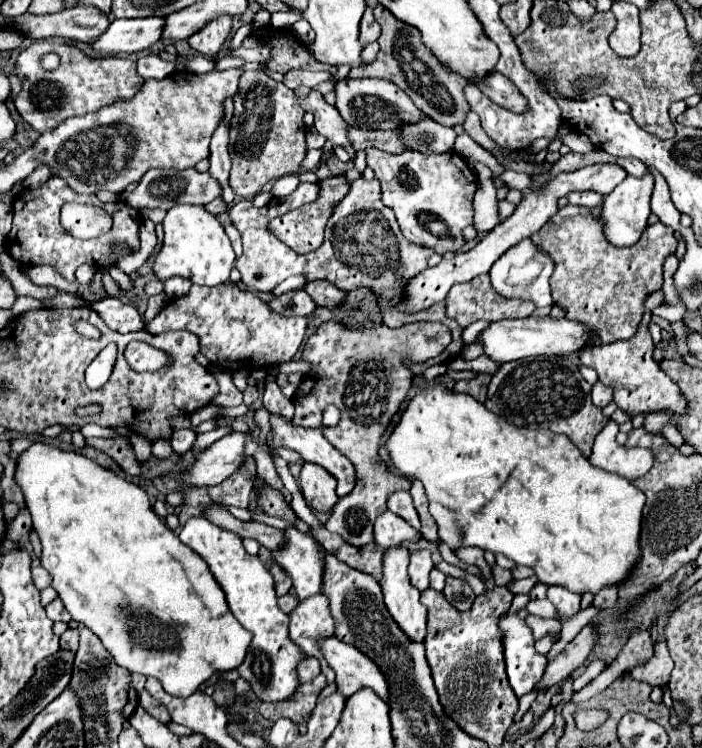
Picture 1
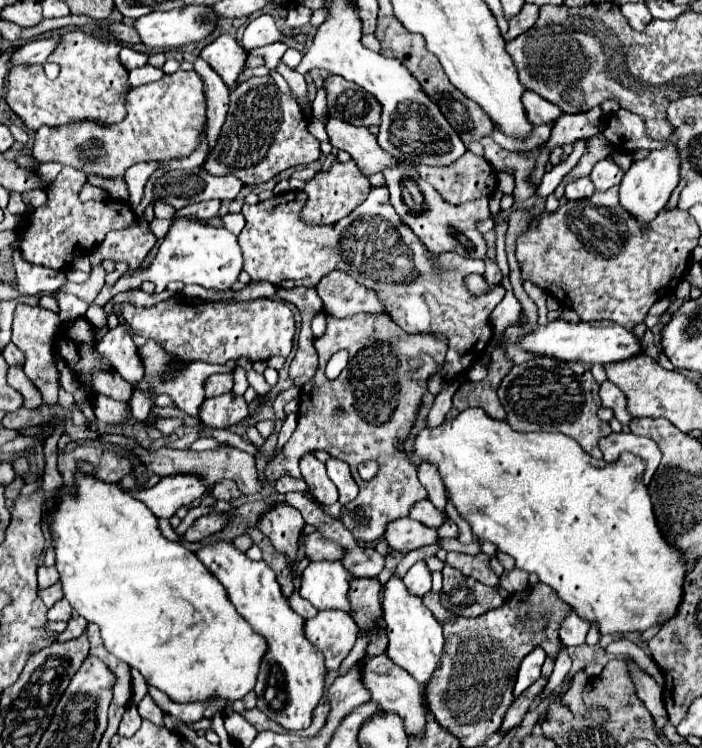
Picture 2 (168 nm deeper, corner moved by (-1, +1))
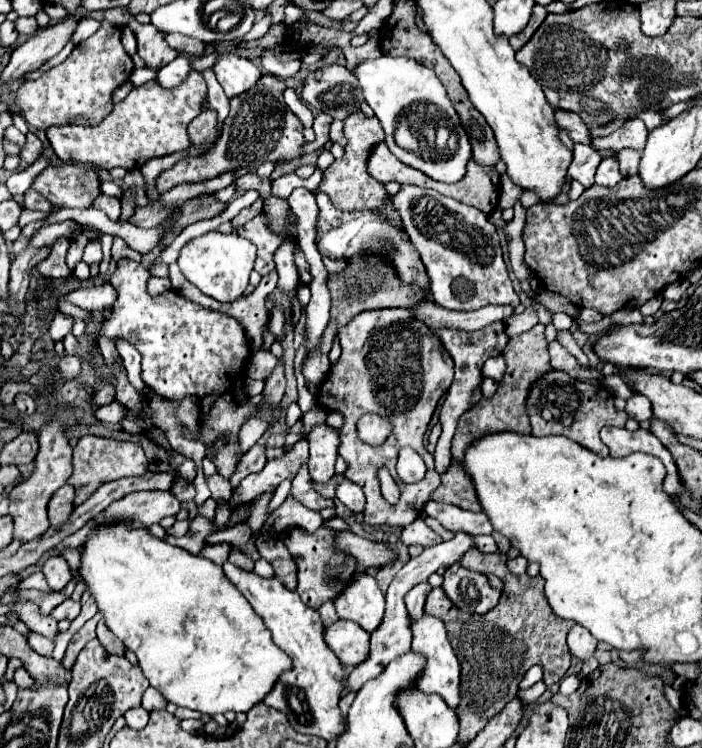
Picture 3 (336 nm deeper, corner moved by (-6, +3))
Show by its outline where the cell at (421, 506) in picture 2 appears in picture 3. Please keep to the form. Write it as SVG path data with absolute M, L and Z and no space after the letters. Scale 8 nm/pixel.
M433 500L425 504L425 512L451 532L467 532L471 536L493 532L493 526L491 526L487 514L483 514L483 512L467 512L459 506L439 504Z

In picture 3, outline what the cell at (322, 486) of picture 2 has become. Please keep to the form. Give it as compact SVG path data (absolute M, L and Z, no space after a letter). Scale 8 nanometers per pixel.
M327 424L313 426L307 434L309 442L309 470L317 484L325 484L335 474L335 460L339 454L339 432Z

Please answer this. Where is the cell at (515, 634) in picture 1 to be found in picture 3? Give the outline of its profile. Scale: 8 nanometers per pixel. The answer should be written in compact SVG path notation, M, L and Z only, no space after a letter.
M533 666L533 668L529 668L529 670L525 672L523 680L519 682L519 688L529 688L529 686L533 686L535 682L539 682L541 678L543 678L543 670L541 670L539 666Z

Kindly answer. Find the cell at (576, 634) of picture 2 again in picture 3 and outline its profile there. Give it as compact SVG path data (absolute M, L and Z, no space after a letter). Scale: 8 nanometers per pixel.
M575 624L567 636L567 646L569 646L569 652L579 658L583 662L583 668L581 668L581 674L587 676L591 674L599 662L595 660L595 650L597 650L597 640L591 636L591 632L587 632L583 626Z

